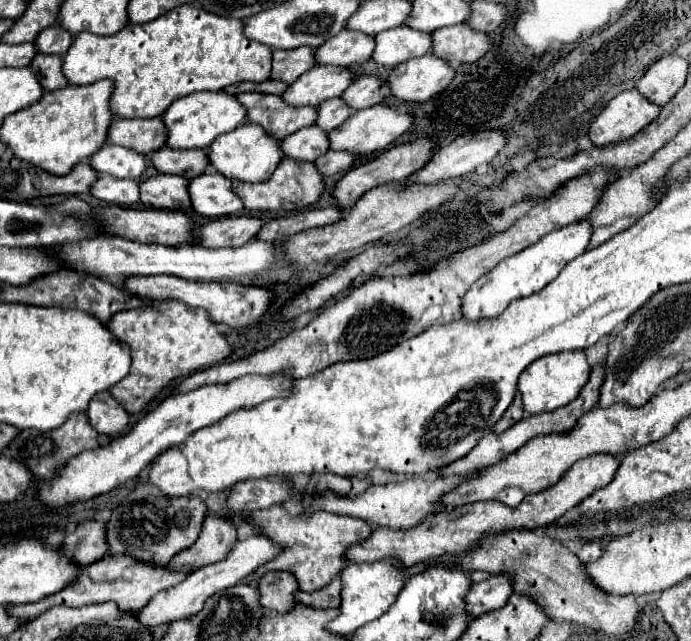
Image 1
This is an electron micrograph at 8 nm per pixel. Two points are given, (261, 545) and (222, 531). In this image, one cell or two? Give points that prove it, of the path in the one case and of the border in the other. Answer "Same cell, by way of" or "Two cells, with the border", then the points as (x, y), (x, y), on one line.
Two cells, with the border (188, 573), (198, 570), (201, 566), (220, 562), (231, 553), (231, 550), (238, 542), (236, 522)

